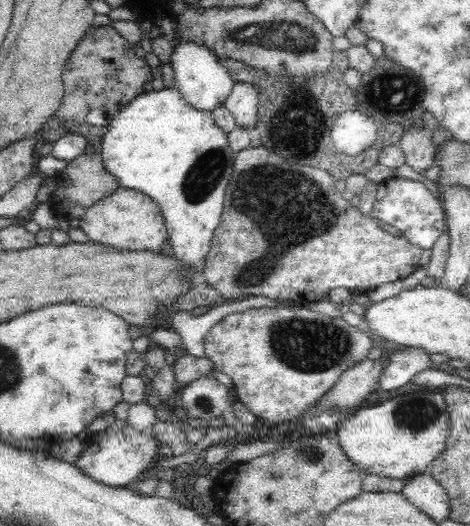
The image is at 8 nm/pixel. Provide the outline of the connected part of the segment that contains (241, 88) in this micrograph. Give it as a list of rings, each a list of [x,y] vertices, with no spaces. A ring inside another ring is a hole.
[[[235,78],[232,91],[225,97],[223,106],[233,113],[238,127],[254,129],[257,124],[258,102],[256,88],[246,81]]]

